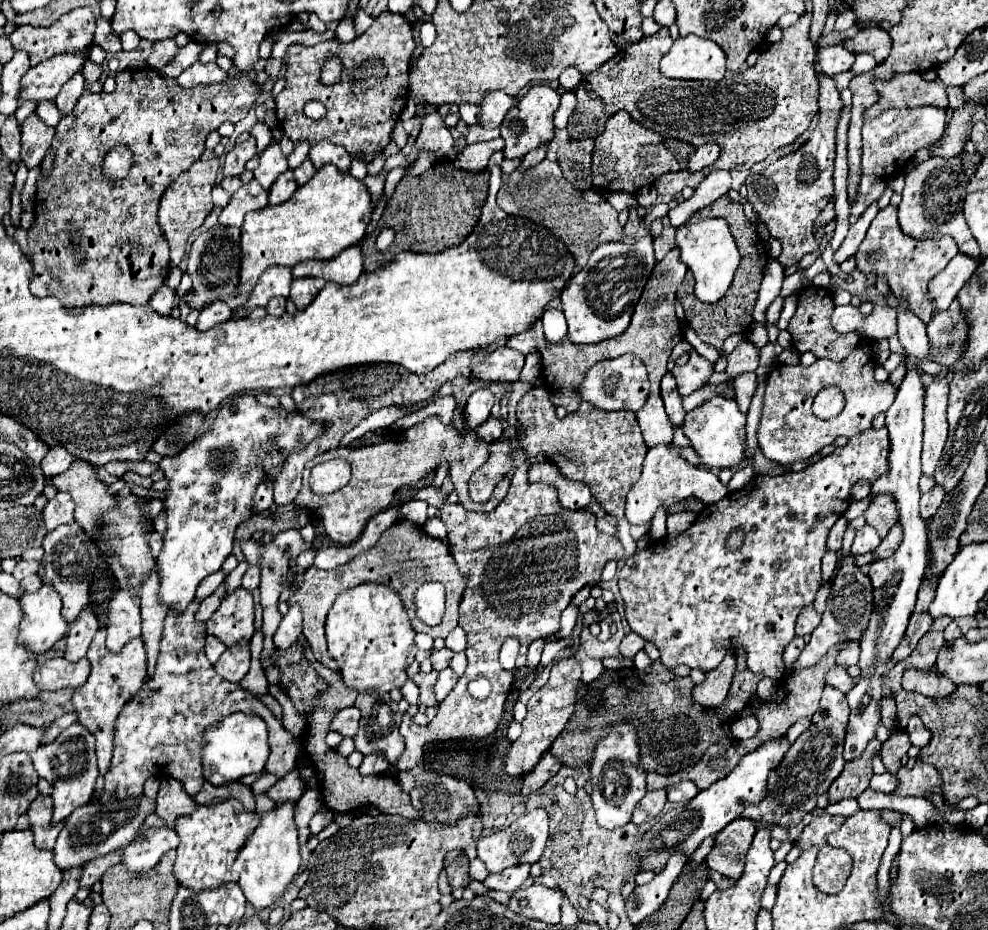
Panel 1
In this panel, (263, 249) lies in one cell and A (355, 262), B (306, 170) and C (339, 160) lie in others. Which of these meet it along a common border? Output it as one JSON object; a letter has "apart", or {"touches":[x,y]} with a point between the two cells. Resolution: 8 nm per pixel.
{"A":{"touches":[324,261]},"B":{"touches":[310,179]},"C":{"touches":[335,167]}}

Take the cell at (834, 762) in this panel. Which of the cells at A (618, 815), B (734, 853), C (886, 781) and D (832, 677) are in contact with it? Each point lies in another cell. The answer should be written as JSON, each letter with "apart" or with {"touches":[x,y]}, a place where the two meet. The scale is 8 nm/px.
{"A":"apart","B":{"touches":[749,819]},"C":"apart","D":{"touches":[836,689]}}

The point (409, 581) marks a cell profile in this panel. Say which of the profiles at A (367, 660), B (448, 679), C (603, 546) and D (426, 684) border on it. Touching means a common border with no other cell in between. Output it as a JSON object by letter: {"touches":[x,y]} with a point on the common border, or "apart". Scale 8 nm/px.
{"A":{"touches":[354,587]},"B":"apart","C":{"touches":[462,574]},"D":"apart"}

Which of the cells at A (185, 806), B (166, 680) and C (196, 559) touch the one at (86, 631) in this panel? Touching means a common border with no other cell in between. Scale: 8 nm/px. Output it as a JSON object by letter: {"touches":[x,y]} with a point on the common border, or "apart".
{"A":"apart","B":"apart","C":"apart"}

